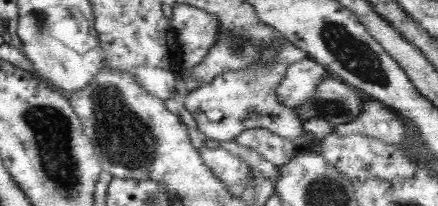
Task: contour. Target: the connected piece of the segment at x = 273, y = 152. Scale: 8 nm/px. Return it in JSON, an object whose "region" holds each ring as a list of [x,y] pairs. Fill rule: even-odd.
{"region":[[[248,129],[238,135],[234,141],[238,145],[242,145],[247,150],[255,150],[262,158],[266,158],[275,166],[282,166],[294,158],[298,150],[303,153],[310,151],[320,155],[322,153],[322,139],[318,137],[312,139],[283,139],[272,133],[268,129]]]}

